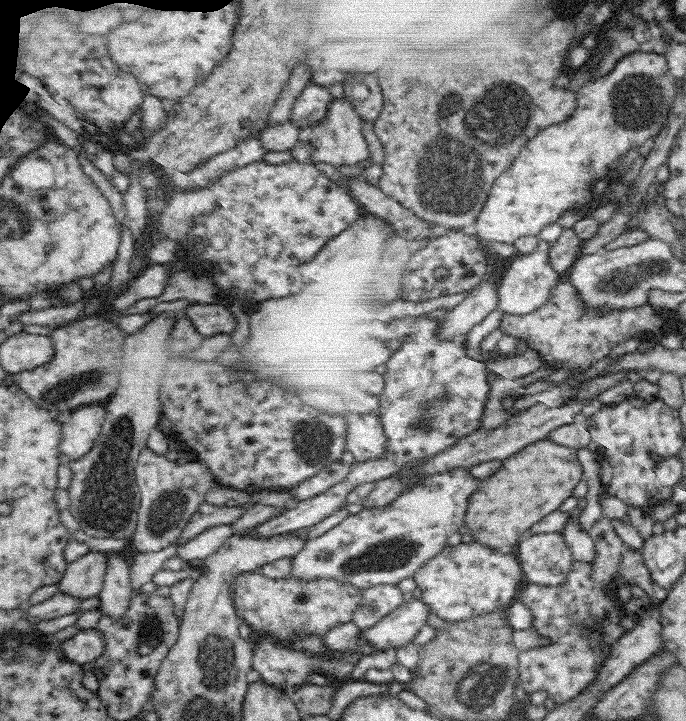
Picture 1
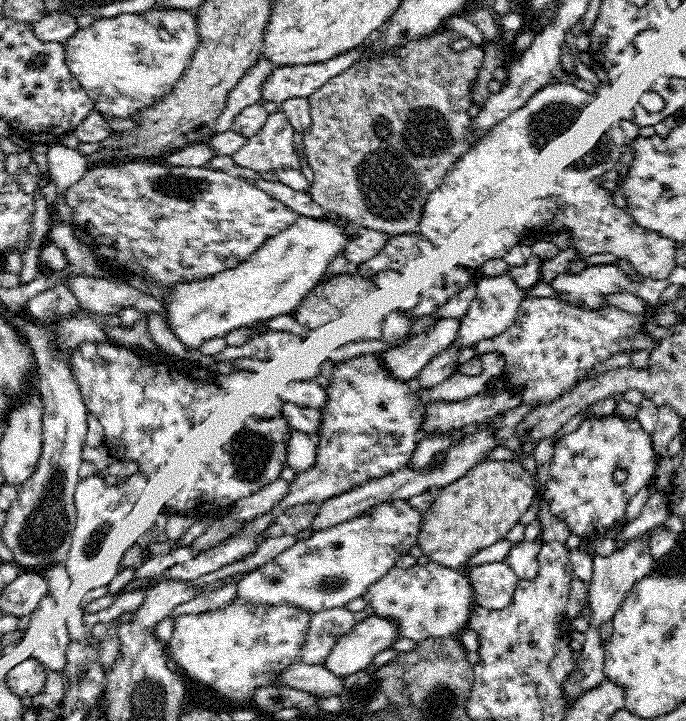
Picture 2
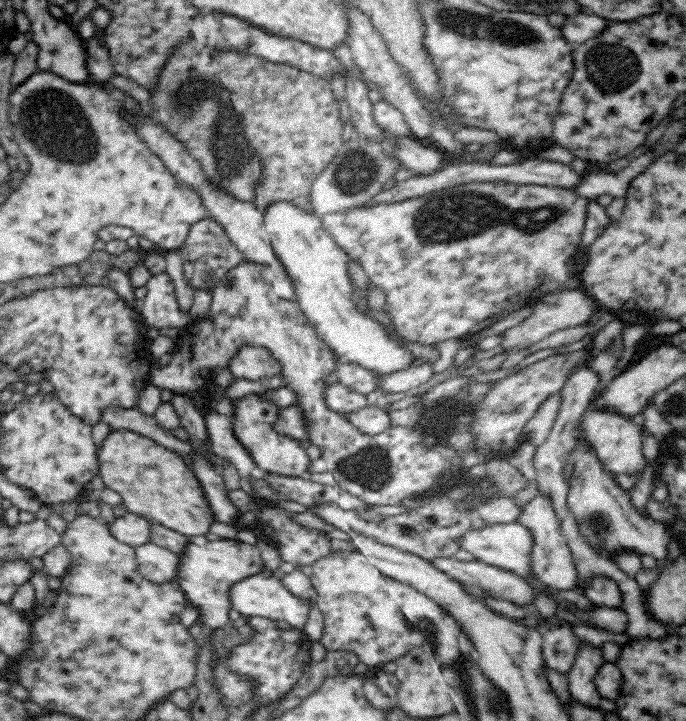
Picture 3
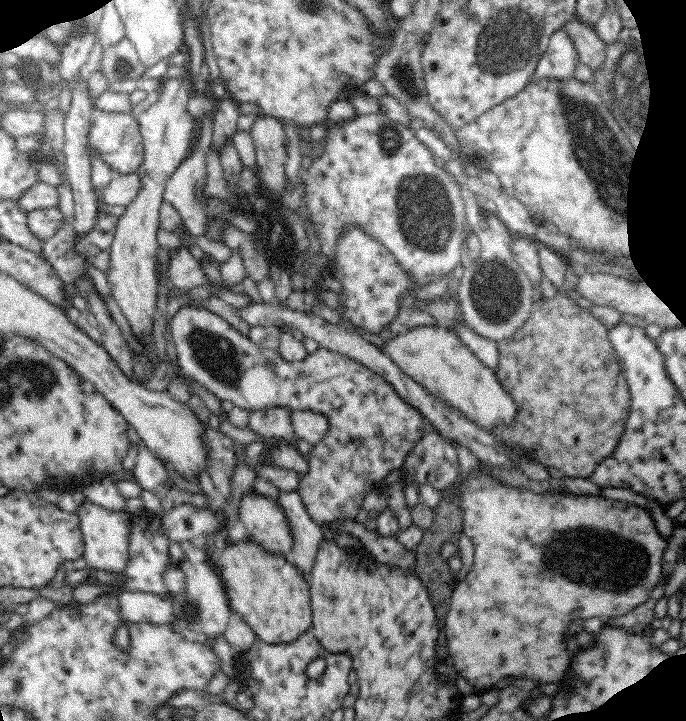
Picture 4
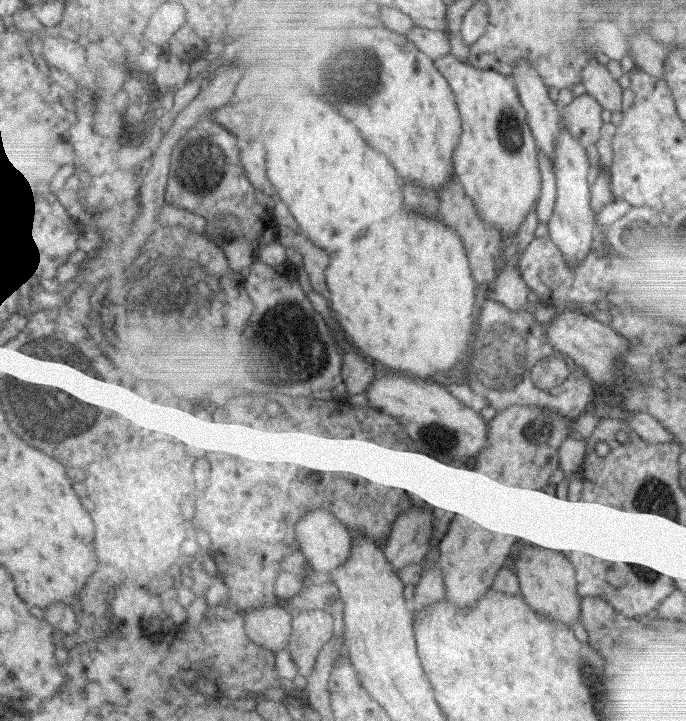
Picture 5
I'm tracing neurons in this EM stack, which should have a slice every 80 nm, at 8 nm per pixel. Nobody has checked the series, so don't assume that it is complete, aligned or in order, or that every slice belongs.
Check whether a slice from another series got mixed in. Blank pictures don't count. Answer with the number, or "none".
5

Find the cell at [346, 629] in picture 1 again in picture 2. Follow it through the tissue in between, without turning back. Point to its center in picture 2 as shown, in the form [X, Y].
[314, 678]

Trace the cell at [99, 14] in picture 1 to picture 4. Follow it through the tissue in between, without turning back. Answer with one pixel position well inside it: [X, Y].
[559, 61]

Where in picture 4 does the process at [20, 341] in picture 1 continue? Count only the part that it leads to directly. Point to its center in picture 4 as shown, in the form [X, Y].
[165, 128]

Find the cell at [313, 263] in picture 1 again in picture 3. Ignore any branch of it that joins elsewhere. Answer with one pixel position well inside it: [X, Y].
[319, 271]

